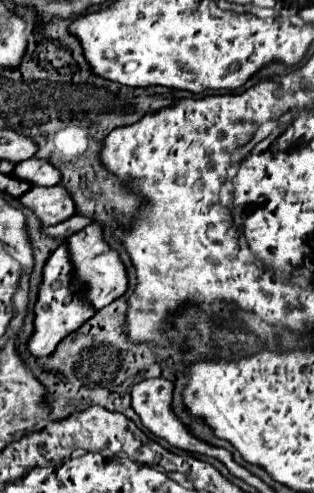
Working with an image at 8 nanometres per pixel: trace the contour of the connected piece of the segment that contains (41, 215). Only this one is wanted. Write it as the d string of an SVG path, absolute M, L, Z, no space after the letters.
M59 184L51 188L33 186L19 198L19 202L21 206L33 210L43 226L59 224L75 214L75 204L71 204L71 198L67 196L67 192L63 192Z

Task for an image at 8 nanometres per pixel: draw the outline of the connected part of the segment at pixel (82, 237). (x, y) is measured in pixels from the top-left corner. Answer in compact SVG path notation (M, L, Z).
M89 224L83 230L75 232L73 236L69 236L65 240L67 250L69 250L69 260L75 268L73 272L73 282L71 282L71 292L81 296L85 304L89 304L91 308L99 310L107 304L111 304L111 300L115 300L117 296L121 296L127 288L127 276L125 276L125 266L119 260L119 254L115 250L111 250L103 238L101 238L101 228L99 224Z

